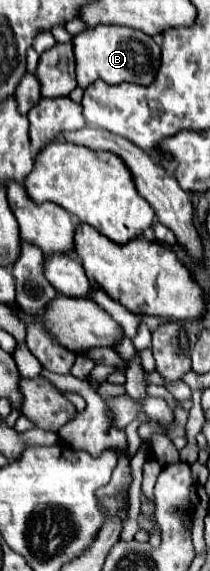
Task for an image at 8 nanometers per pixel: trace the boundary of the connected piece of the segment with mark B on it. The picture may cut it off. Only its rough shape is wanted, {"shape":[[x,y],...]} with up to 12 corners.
{"shape":[[98,25],[72,37],[78,85],[150,85],[150,35]]}

